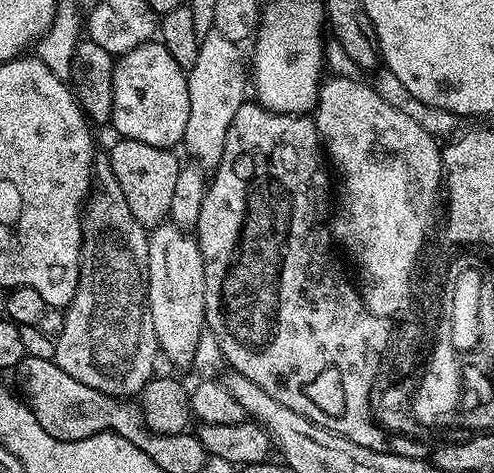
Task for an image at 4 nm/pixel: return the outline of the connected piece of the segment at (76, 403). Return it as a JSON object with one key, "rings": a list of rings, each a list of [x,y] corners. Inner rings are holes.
{"rings":[[[25,355],[18,367],[18,374],[25,380],[29,410],[47,435],[63,442],[77,442],[108,431],[122,436],[130,443],[137,443],[136,429],[141,429],[142,422],[138,417],[138,406],[135,401],[112,397],[74,380],[54,360],[48,361]]]}

